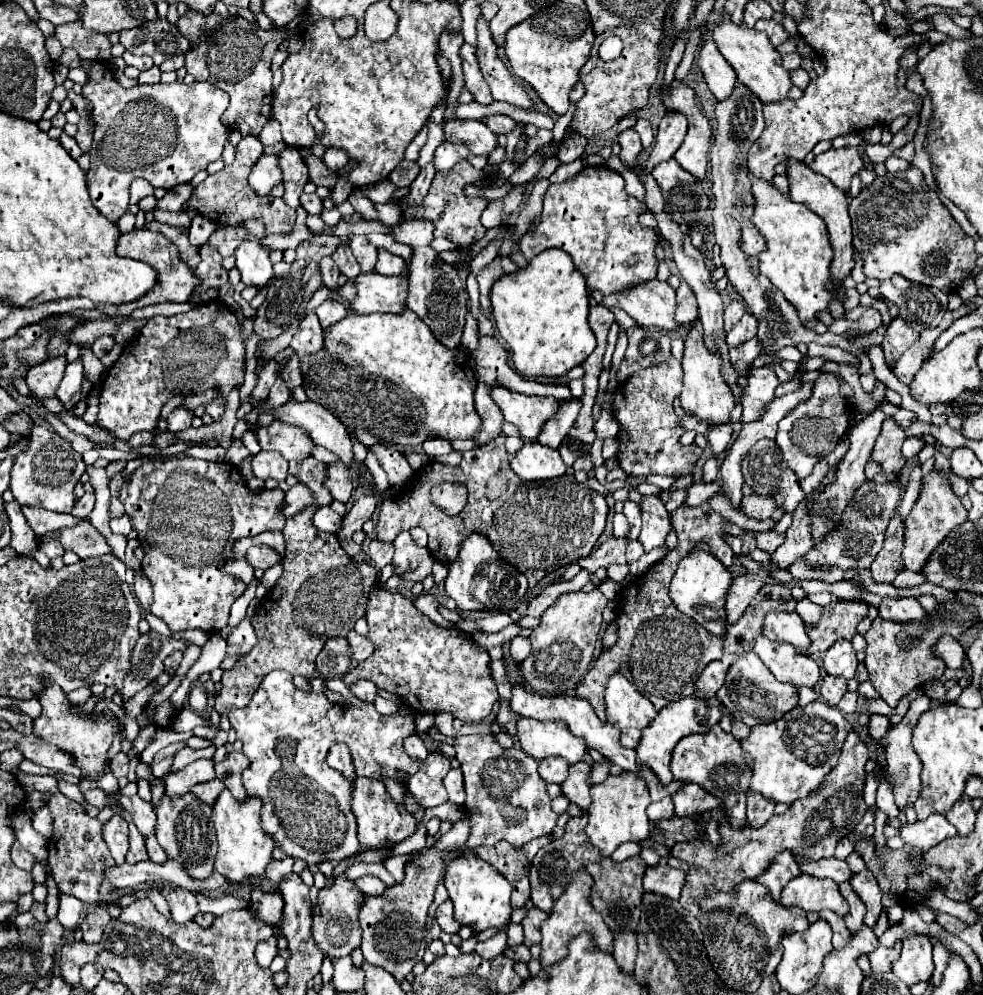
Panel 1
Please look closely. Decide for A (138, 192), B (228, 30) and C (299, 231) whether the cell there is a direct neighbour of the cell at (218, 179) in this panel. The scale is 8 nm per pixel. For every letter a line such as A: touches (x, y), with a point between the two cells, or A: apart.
A: apart
B: touches (251, 134)
C: touches (290, 230)

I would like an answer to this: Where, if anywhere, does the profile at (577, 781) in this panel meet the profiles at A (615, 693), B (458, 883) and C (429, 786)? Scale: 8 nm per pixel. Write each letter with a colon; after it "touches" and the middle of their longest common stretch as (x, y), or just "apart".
A: apart
B: apart
C: apart

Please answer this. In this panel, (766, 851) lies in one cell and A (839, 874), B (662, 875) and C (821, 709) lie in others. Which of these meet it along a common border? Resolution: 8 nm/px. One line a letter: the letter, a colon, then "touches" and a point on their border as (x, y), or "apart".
A: touches (815, 860)
B: touches (682, 888)
C: touches (826, 774)

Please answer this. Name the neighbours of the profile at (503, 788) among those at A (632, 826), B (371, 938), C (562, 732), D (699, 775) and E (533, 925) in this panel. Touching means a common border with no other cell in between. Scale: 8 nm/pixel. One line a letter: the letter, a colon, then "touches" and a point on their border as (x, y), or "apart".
A: apart
B: touches (461, 845)
C: touches (527, 753)
D: apart
E: apart

